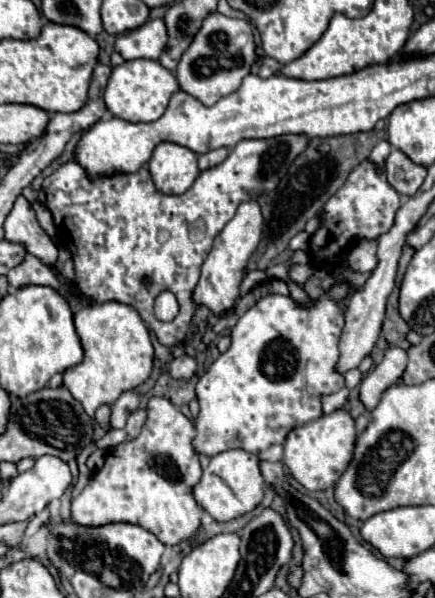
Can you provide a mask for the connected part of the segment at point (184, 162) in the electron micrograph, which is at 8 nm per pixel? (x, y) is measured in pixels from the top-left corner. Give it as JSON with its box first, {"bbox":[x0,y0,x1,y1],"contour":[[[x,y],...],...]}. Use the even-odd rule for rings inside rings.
{"bbox":[149,143,199,195],"contour":[[[159,143],[149,161],[149,173],[161,193],[181,195],[199,175],[197,155],[175,143]]]}

